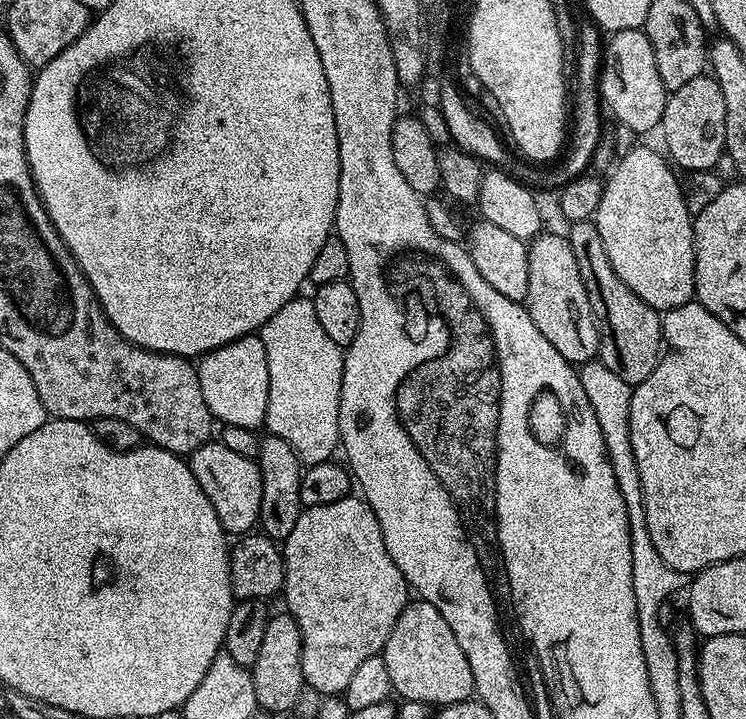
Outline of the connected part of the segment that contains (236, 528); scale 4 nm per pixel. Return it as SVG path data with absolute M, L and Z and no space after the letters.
M209 442L191 452L190 463L198 486L210 498L210 506L214 506L214 514L218 514L224 531L236 538L251 533L257 527L262 503L263 480L257 461L251 456L234 454L225 444Z

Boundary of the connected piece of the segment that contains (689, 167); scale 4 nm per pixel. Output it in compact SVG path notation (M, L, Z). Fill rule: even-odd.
M705 74L686 82L686 86L678 86L678 90L668 92L658 132L664 135L667 155L677 169L684 168L685 173L715 169L720 156L722 160L726 152L726 98L716 77Z

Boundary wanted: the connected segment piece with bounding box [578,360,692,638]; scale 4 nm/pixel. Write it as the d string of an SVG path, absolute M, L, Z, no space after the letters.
M599 360L588 361L579 367L582 388L594 407L602 426L603 441L606 442L607 454L611 458L615 480L620 493L627 504L627 520L631 530L631 585L634 589L636 613L639 616L640 638L665 638L669 633L660 622L660 608L667 603L672 592L691 585L692 576L689 572L676 572L667 567L662 556L654 547L646 529L644 499L641 494L641 478L638 477L637 462L634 461L633 447L630 443L629 410L632 401L632 386L622 381L609 367Z

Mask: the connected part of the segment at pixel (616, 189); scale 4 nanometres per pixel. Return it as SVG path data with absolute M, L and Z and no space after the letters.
M634 146L628 152L623 153L617 159L615 168L607 173L606 179L603 181L602 202L598 202L594 223L598 226L598 234L602 234L602 246L606 246L606 254L610 258L610 266L614 266L614 274L618 274L618 278L622 278L622 282L626 282L626 286L630 286L630 290L634 290L634 294L638 294L638 298L642 298L642 302L646 302L651 308L657 310L667 310L689 303L696 291L696 247L694 246L694 230L692 229L694 216L688 211L684 201L682 180L681 177L679 180L675 176L677 173L674 171L673 165L663 155L660 157L654 149L640 147Z

